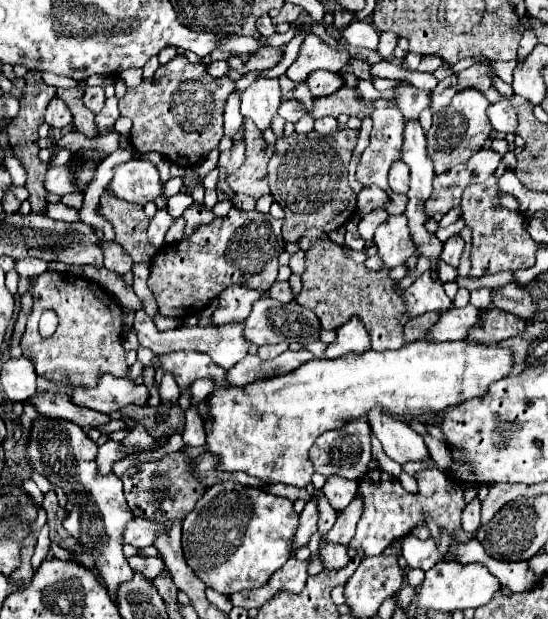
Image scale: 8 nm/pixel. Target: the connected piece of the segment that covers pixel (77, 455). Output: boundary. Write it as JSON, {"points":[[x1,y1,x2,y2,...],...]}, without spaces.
{"points":[[37,418,31,430,31,442,27,446,27,462,39,474,43,474,49,482,61,486,67,498,73,502,63,528,77,540,77,544,87,552,91,552,95,570,107,582,109,596,113,602,117,600,117,590,121,582,129,582,133,578,133,570,123,556,123,540,121,534,125,526,133,520,133,512,129,510,123,496,123,482,117,476,99,476,97,474,97,444,87,438,87,434,73,422,53,420,53,418]]}

